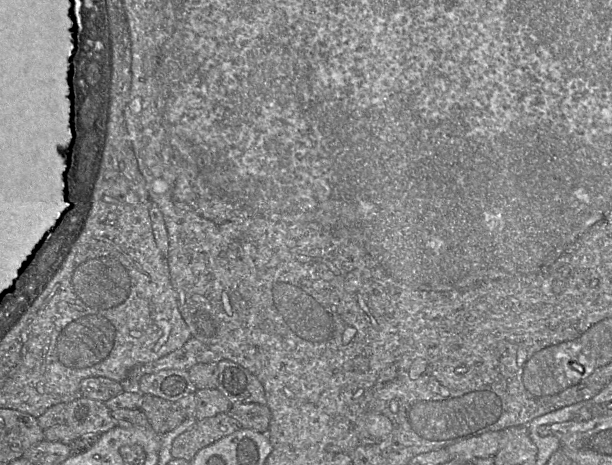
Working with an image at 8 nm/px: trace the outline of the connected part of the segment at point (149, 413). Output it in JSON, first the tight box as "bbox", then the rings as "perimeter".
{"bbox":[139,395,186,434],"perimeter":[[[142,395],[139,409],[147,417],[149,427],[158,434],[172,431],[186,419],[185,412],[177,402],[157,396]]]}

